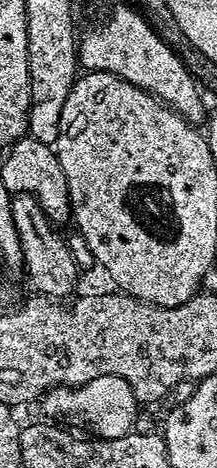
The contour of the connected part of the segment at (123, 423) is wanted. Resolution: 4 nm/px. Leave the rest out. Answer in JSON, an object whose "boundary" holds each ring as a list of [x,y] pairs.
{"boundary":[[[105,375],[96,377],[87,383],[77,385],[59,385],[50,388],[40,400],[40,406],[47,420],[66,421],[75,419],[82,427],[87,427],[91,436],[99,439],[115,439],[131,434],[135,430],[140,404],[132,393],[132,385],[124,377]]]}

